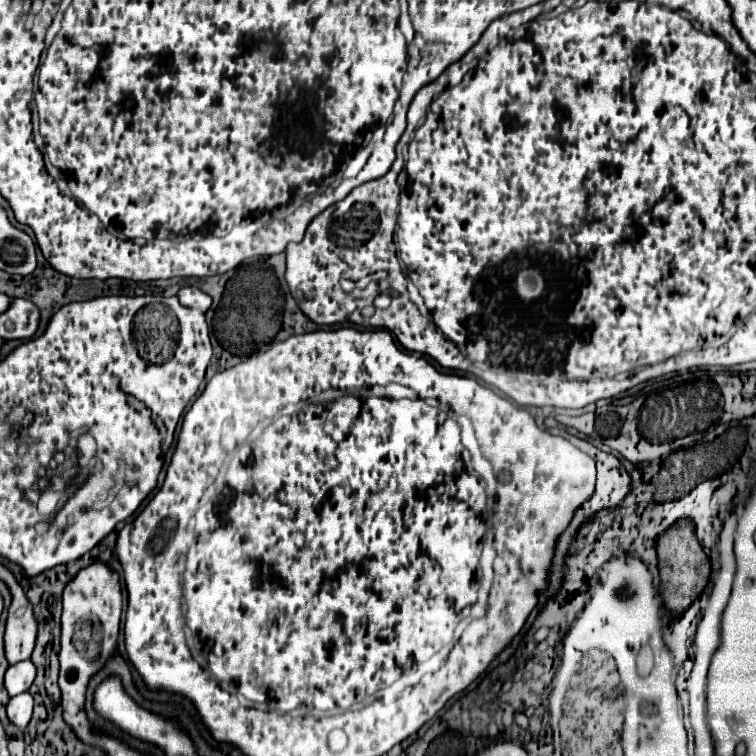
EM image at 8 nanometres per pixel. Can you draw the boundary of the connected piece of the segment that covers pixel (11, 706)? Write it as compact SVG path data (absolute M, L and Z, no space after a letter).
M26 692L26 694L18 694L18 696L10 698L10 702L6 706L6 714L12 724L16 724L18 728L24 730L32 718L32 696Z

